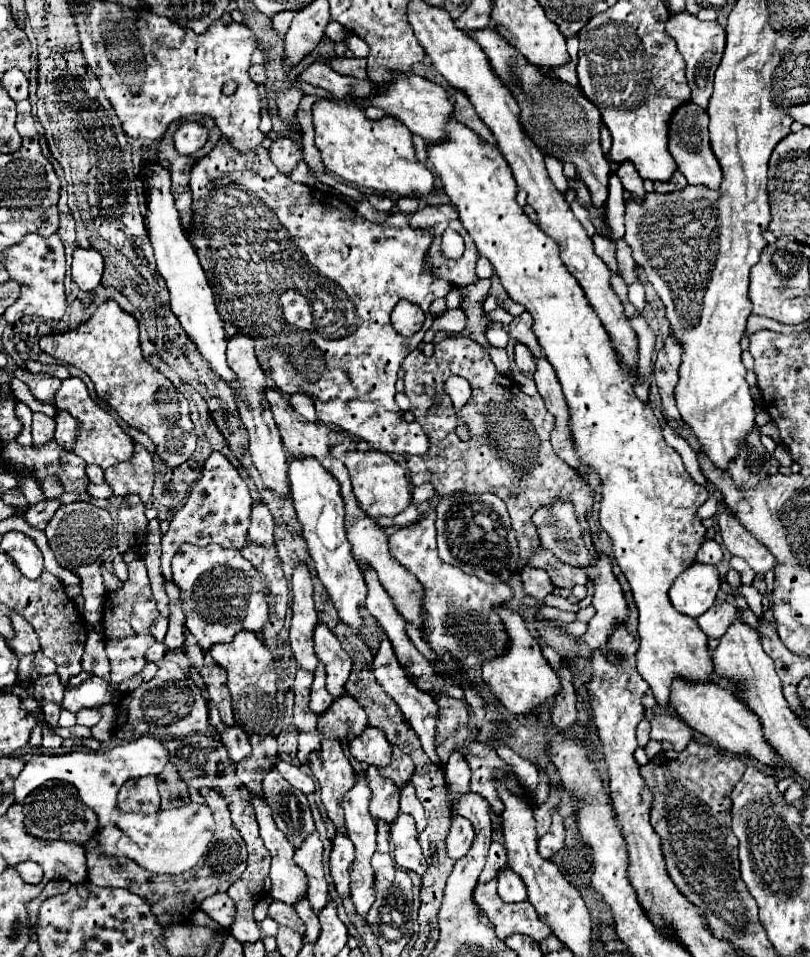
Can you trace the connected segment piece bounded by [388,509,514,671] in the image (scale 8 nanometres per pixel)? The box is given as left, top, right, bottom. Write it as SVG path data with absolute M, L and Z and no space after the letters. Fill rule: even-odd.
M426 511L418 517L418 521L414 525L402 527L400 531L392 533L388 537L388 547L390 547L390 555L404 565L410 573L416 575L416 579L422 583L424 587L424 599L422 599L422 637L424 641L432 647L432 651L436 651L438 655L450 653L452 657L456 657L462 663L464 671L476 671L482 667L482 663L496 659L498 655L502 655L508 649L508 633L504 629L504 623L500 619L500 615L496 613L498 607L504 607L510 603L510 599L514 597L512 587L506 583L482 583L478 577L474 575L466 575L464 571L460 571L458 567L452 567L448 563L444 563L438 557L438 549L436 549L436 511Z

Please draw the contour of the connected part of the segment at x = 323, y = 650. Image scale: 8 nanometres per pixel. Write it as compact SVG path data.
M318 625L314 631L314 651L316 657L326 667L326 689L336 699L344 693L344 685L348 681L348 675L352 671L352 659L346 651L342 651L340 641L334 637L330 629L324 625Z

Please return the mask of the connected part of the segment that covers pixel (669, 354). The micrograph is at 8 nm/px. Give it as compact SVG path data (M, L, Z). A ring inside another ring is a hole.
M670 335L666 339L664 349L660 349L654 359L654 381L660 389L664 411L666 411L666 401L674 395L674 387L678 381L676 375L678 375L680 355L682 355L682 347L678 347L678 343L674 343L674 337Z

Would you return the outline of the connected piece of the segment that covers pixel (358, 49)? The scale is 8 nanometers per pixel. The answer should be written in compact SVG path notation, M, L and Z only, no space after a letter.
M348 33L346 39L344 39L344 43L346 43L346 47L354 53L354 57L366 57L366 55L368 55L368 47L366 47L366 43L362 43L362 39L358 39L356 35Z

